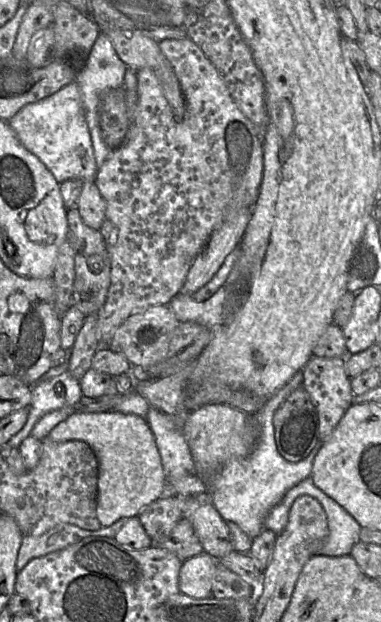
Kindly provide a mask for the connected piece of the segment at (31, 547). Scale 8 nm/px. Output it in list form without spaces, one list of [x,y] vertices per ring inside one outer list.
[[[121,518],[108,527],[85,530],[78,526],[62,523],[40,536],[23,536],[16,559],[16,570],[20,572],[27,563],[38,557],[67,548],[90,536],[114,538],[128,518]]]

